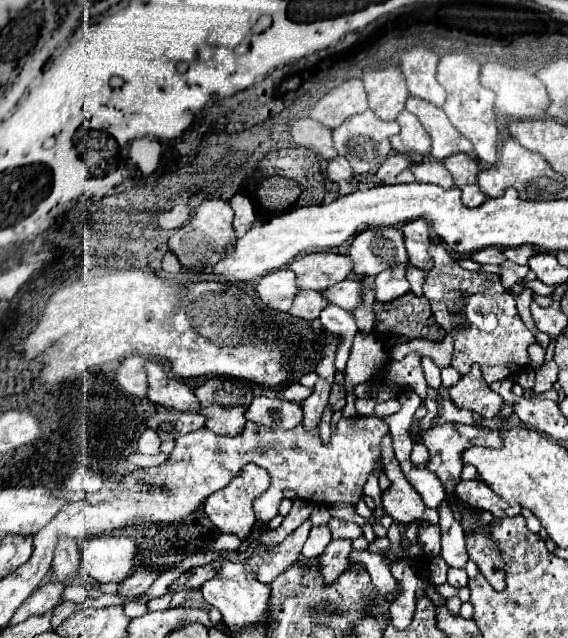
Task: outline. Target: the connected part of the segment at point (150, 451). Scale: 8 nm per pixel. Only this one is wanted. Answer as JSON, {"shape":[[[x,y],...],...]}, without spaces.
{"shape":[[[145,429],[141,439],[137,441],[139,453],[143,453],[143,455],[157,455],[159,447],[161,447],[161,439],[157,437],[157,433],[153,429]]]}

